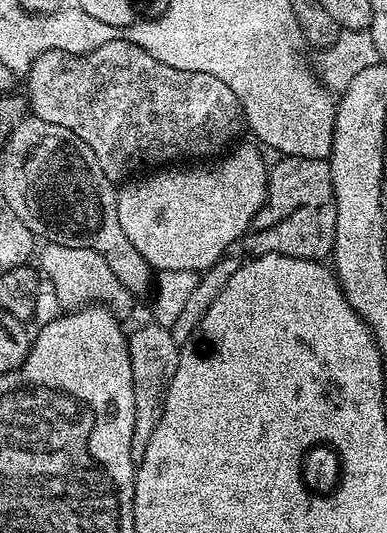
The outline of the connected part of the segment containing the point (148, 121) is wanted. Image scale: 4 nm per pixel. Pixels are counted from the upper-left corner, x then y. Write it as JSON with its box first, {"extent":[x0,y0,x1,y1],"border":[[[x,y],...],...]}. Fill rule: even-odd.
{"extent":[27,42,243,185],"border":[[[108,42],[101,51],[83,55],[48,51],[29,66],[27,103],[36,118],[63,125],[63,129],[71,129],[75,137],[87,141],[99,169],[117,185],[140,165],[185,156],[216,156],[243,131],[241,105],[227,85],[221,86],[219,78],[198,71],[195,83],[191,83],[191,74],[177,75],[178,71],[153,62],[137,50],[137,43],[131,47],[127,42]],[[177,81],[185,81],[185,89],[177,89],[183,87]]]}

